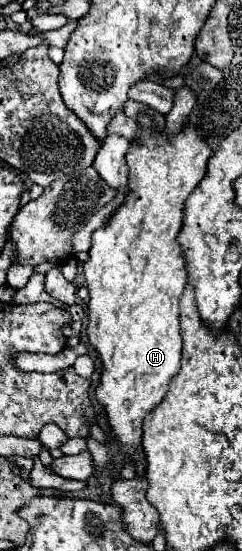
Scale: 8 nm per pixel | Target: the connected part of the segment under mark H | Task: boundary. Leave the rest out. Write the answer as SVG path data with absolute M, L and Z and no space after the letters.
M139 115L139 135L127 151L129 183L125 191L125 201L115 209L109 223L93 233L93 247L89 249L89 259L83 263L87 289L89 289L89 325L87 335L93 349L97 349L103 361L103 373L97 387L97 401L105 407L109 425L117 439L121 441L125 459L141 447L141 423L145 415L161 403L167 393L171 377L181 367L181 333L179 333L179 297L187 283L185 257L177 241L185 199L205 177L207 159L211 157L211 147L203 141L199 131L185 123L179 133L167 135L149 115Z

